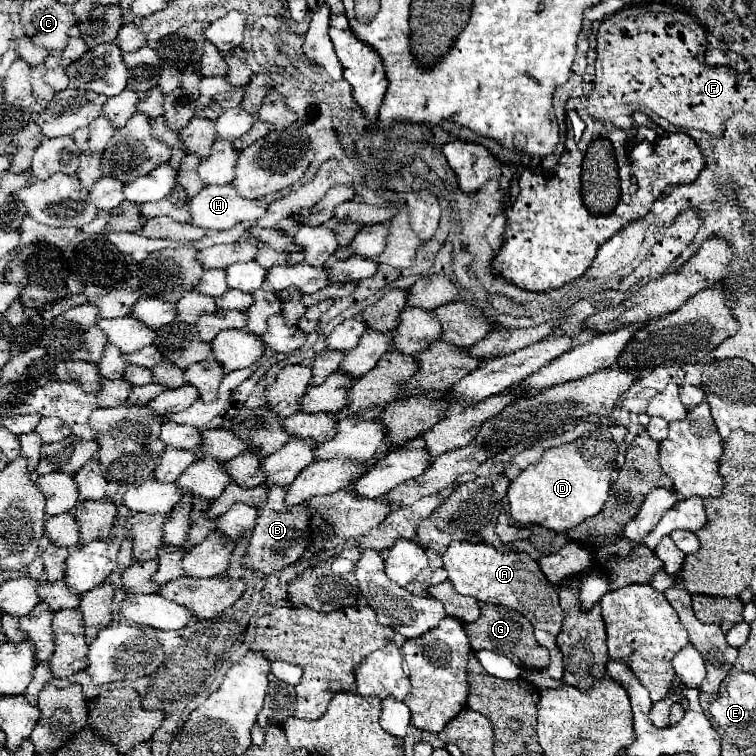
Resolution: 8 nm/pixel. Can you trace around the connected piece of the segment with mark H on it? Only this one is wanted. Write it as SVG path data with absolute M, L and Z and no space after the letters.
M207 185L191 199L191 223L205 229L231 229L241 221L257 221L267 213L261 199L245 199L233 185Z

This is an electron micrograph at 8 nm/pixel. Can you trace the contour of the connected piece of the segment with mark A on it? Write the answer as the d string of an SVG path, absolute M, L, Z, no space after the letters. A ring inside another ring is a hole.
M453 541L449 543L443 555L443 567L449 571L449 581L461 595L475 597L481 603L503 605L527 617L533 625L537 643L547 647L551 653L551 663L543 673L547 673L553 679L563 677L563 655L557 647L557 635L561 631L563 611L559 607L557 587L547 581L535 559L531 559L527 553L501 553L487 543L471 545Z

